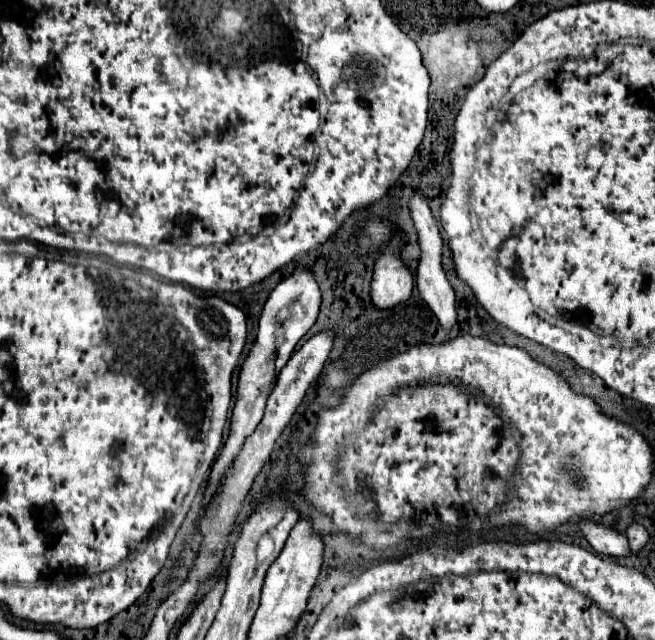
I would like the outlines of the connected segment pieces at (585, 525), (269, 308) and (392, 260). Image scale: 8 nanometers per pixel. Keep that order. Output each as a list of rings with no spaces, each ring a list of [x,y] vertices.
[[[584,520],[580,522],[582,534],[586,536],[586,540],[590,542],[590,546],[602,554],[602,556],[610,556],[610,558],[626,558],[630,556],[630,546],[628,546],[628,538],[624,534],[618,534],[616,530]]]
[[[296,270],[290,278],[282,280],[268,296],[264,312],[260,316],[260,330],[258,330],[256,342],[254,342],[254,346],[252,346],[252,350],[250,350],[250,354],[248,354],[248,358],[240,370],[234,416],[232,416],[232,432],[230,432],[230,438],[226,440],[226,446],[220,452],[216,464],[212,466],[210,484],[208,484],[208,492],[206,492],[206,500],[204,500],[204,510],[208,508],[208,502],[210,502],[212,494],[216,492],[226,468],[230,466],[234,456],[240,452],[244,438],[250,436],[250,432],[254,432],[256,424],[262,420],[266,396],[272,392],[280,368],[290,360],[298,340],[314,326],[314,322],[318,318],[318,308],[320,308],[320,288],[318,288],[314,276],[306,270]]]
[[[396,234],[390,242],[390,248],[378,258],[374,266],[370,300],[376,308],[392,308],[394,304],[408,300],[412,294],[412,274],[398,256],[400,244],[402,238]]]

